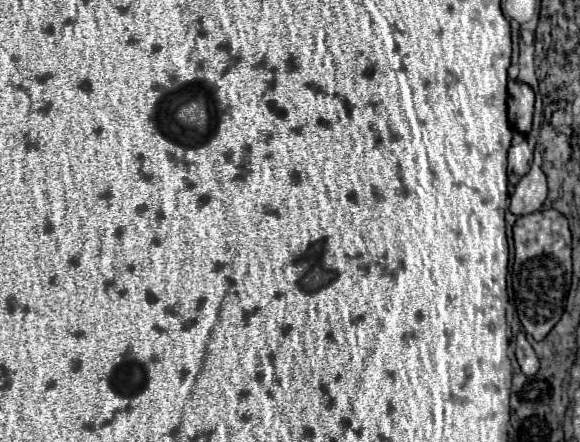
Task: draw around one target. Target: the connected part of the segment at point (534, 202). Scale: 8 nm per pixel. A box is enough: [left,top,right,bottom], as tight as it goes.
[509,165,547,217]

